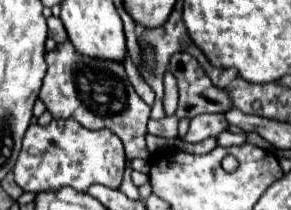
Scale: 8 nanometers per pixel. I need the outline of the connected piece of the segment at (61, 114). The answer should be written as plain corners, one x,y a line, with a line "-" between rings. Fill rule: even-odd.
71,42
57,44
55,50
45,54
45,62
47,62
47,74
43,78
39,98
53,114
53,118
73,118
89,130
109,128
113,134
121,138
127,150
125,154
129,162
125,172
129,174
133,172
131,162
135,158
143,160
149,158
149,152
145,148
145,134
147,134
151,108
139,98
121,64
79,56
73,50

